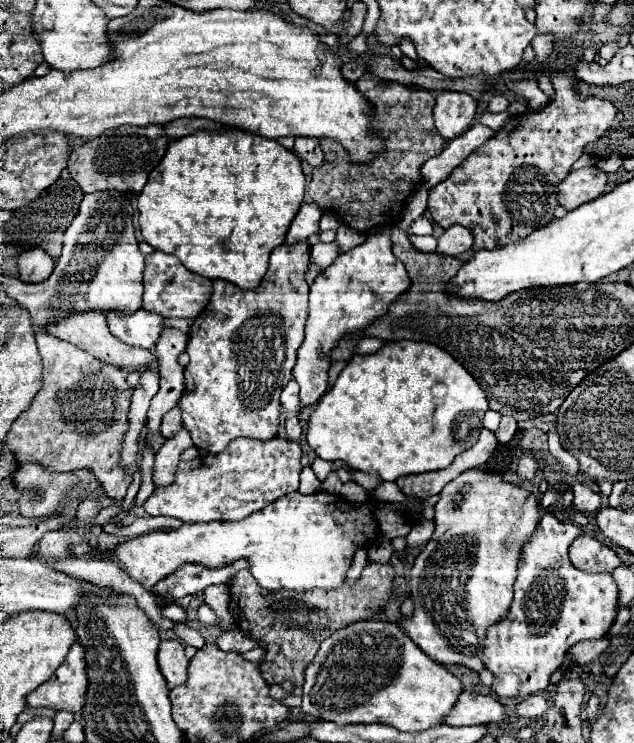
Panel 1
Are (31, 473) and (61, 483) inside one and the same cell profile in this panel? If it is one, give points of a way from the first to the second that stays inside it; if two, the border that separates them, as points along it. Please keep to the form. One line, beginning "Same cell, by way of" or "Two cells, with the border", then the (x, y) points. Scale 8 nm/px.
Same cell, by way of (43, 480)

